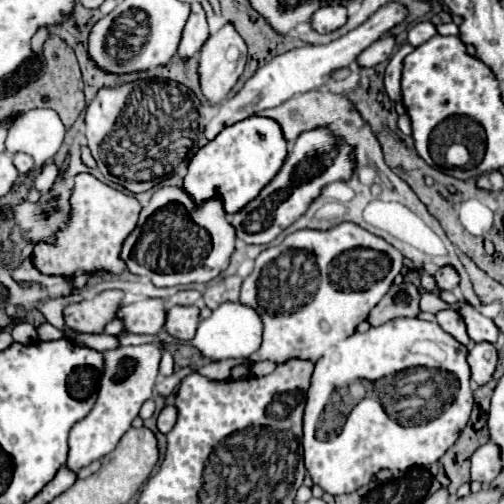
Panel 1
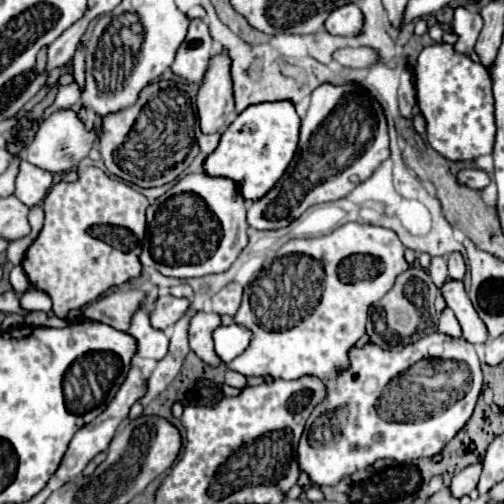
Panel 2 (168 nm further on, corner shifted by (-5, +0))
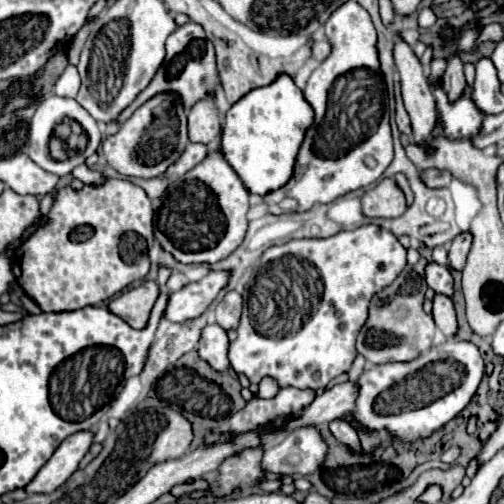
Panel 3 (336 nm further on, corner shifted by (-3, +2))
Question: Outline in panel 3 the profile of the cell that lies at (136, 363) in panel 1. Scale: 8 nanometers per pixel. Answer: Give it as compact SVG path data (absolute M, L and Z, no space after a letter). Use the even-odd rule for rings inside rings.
M92 430L68 436L24 490L28 494L36 494L36 492L54 492L56 488L60 488L76 472L80 460L84 458L92 442L94 442Z

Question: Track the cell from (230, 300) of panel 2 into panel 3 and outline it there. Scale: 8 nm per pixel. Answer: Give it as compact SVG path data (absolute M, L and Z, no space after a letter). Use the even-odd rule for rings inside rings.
M230 290L230 292L226 292L224 300L218 302L218 306L216 306L216 322L224 330L236 330L240 312L242 312L242 298L236 290Z

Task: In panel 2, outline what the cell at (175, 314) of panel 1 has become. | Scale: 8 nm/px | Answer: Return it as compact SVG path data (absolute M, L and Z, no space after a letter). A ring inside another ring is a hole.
M198 312L190 322L190 348L208 366L220 366L222 364L220 356L214 352L214 340L212 340L212 332L218 326L220 326L220 316L218 314L206 314L206 312Z

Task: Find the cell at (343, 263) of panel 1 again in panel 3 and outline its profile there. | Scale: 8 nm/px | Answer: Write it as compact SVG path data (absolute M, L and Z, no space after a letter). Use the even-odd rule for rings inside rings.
M364 224L356 230L342 230L330 238L290 240L264 252L266 264L256 272L254 284L238 324L238 338L230 344L230 366L238 374L246 374L258 384L264 376L272 376L280 386L326 388L334 378L346 374L358 356L356 336L366 322L370 298L392 284L406 266L406 248L398 238L376 224Z

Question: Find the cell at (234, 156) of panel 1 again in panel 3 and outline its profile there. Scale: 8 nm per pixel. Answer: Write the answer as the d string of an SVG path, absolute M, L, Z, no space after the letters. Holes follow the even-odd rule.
M286 74L278 76L268 86L248 92L226 112L220 150L248 192L264 196L288 182L298 148L304 140L306 128L312 124L312 118L314 112L310 104Z

